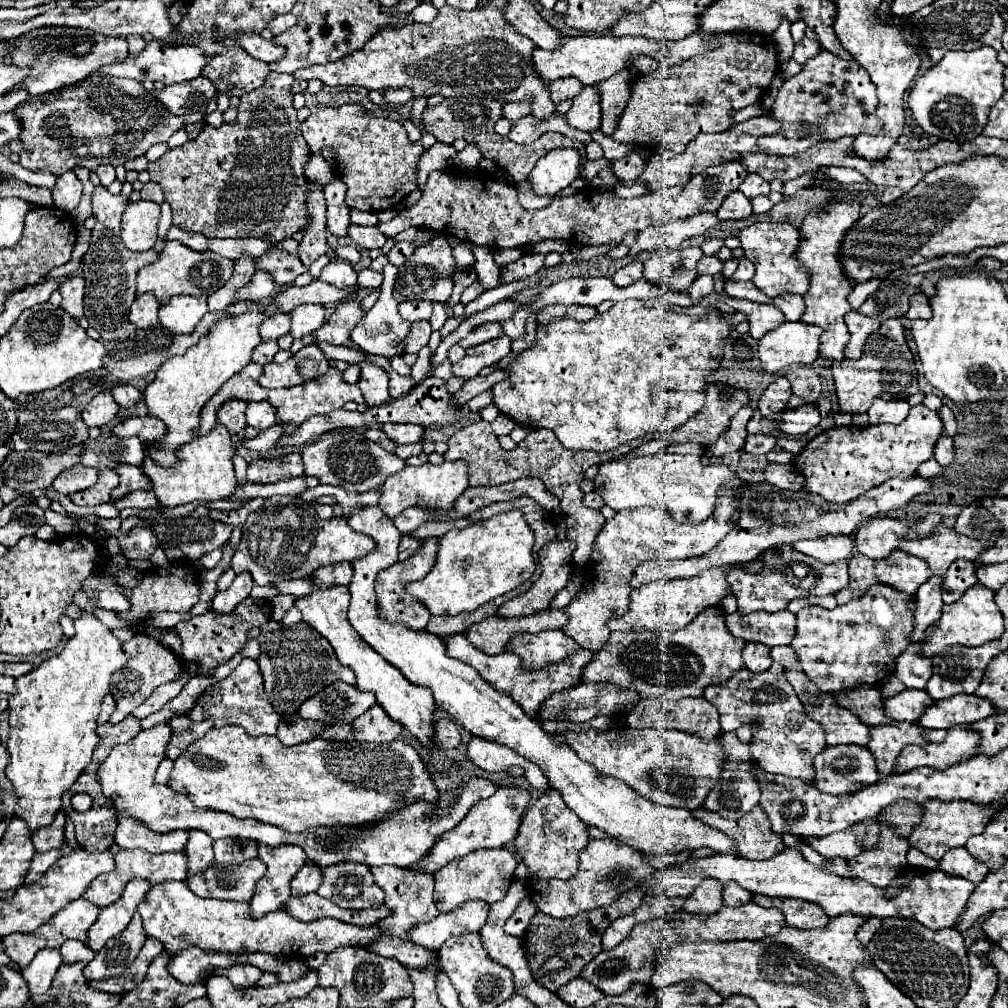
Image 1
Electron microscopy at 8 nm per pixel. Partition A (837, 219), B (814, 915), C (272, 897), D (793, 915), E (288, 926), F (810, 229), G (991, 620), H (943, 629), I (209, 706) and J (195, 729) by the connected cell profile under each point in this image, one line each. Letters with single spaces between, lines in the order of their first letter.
A F
B D
C
E
G H
I
J

